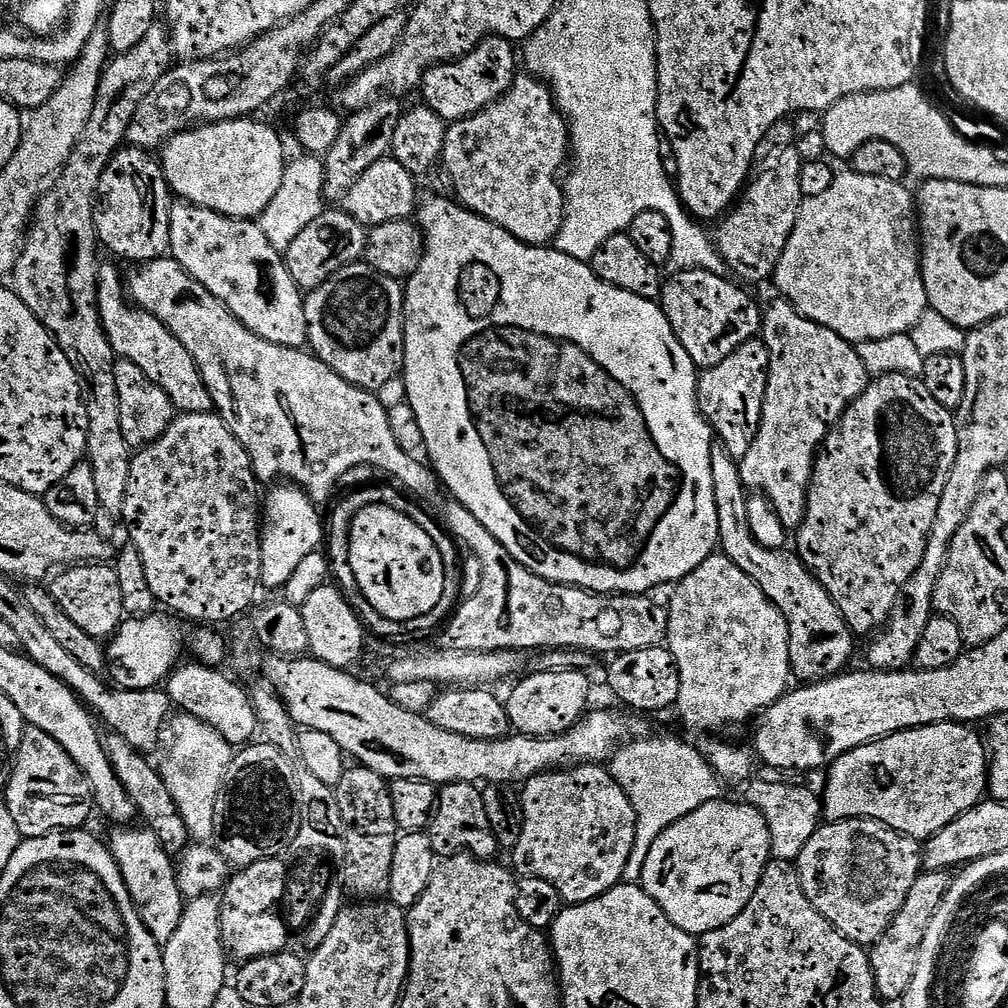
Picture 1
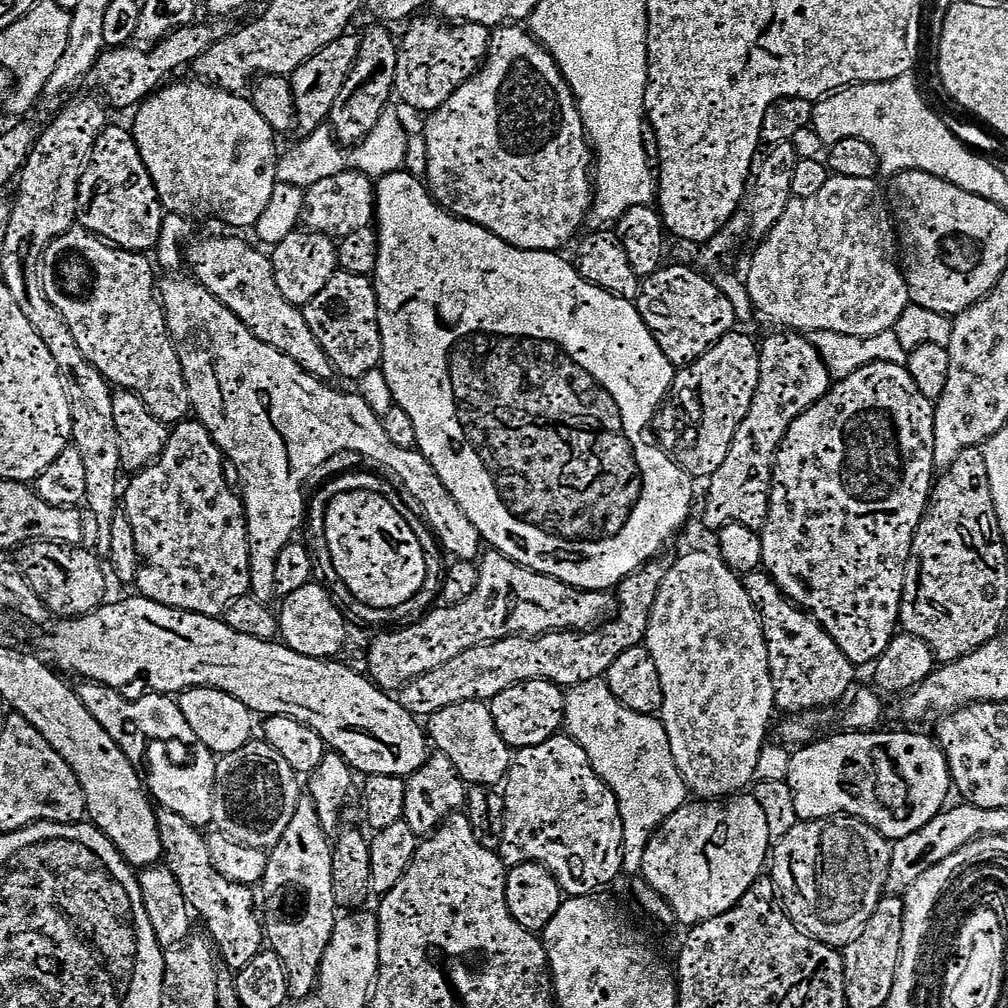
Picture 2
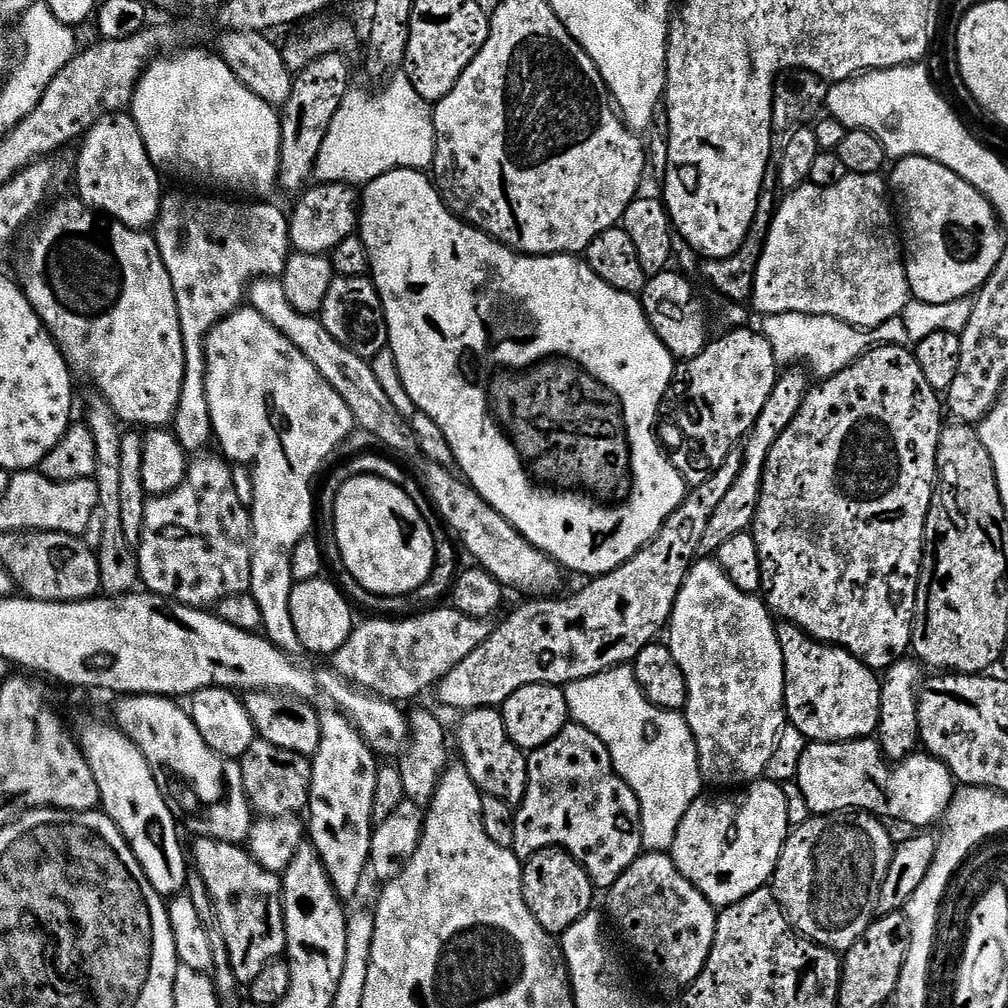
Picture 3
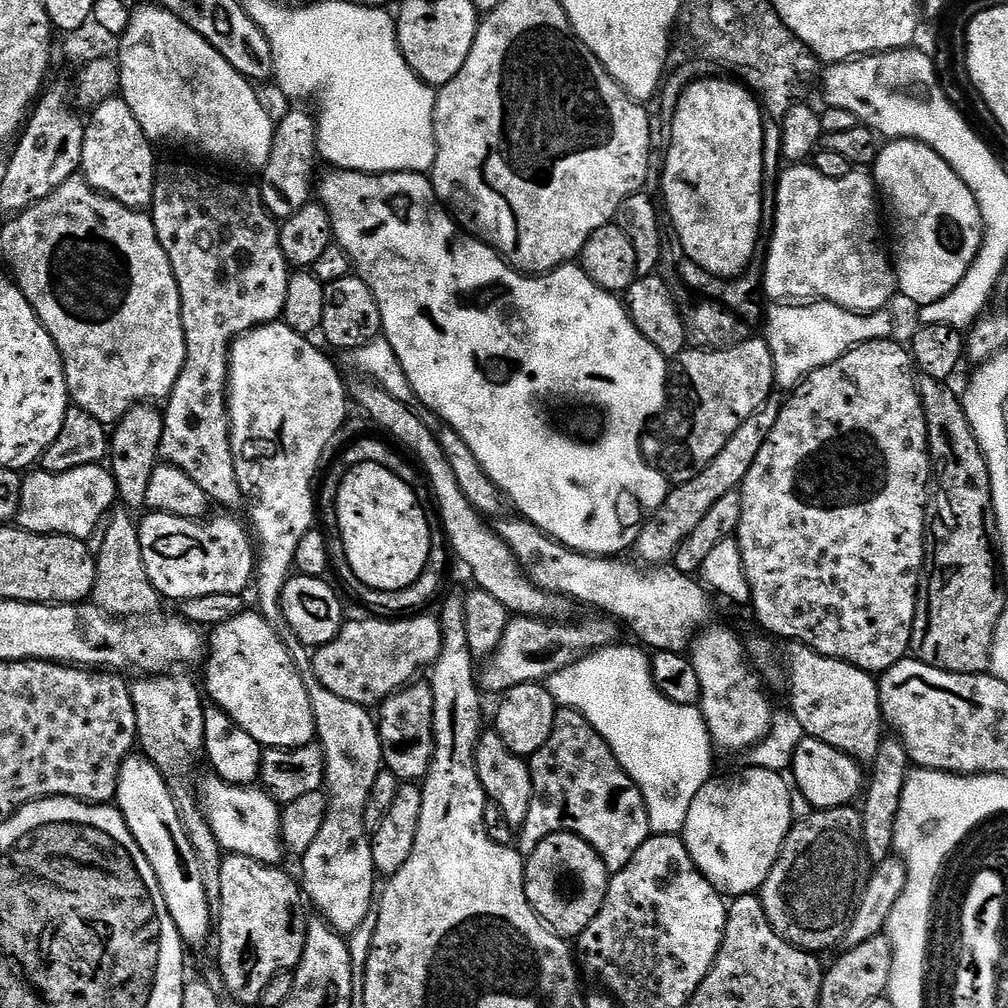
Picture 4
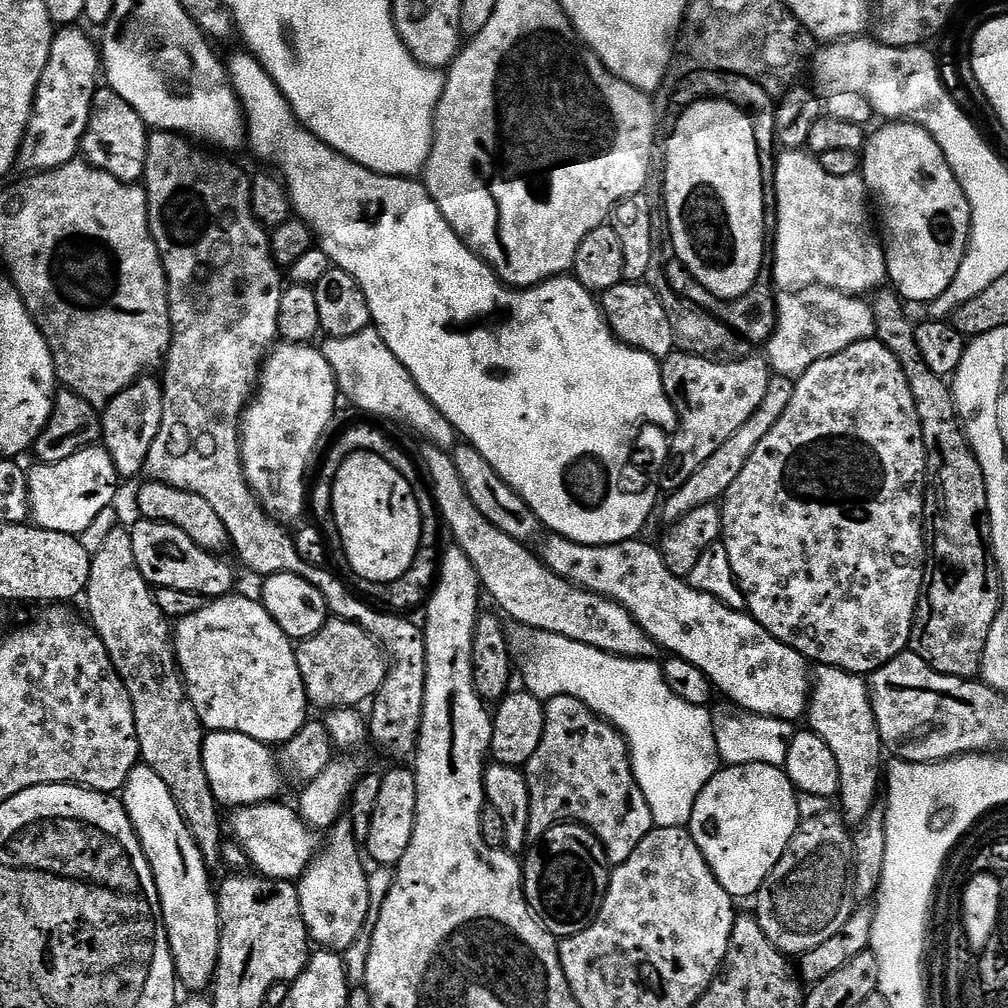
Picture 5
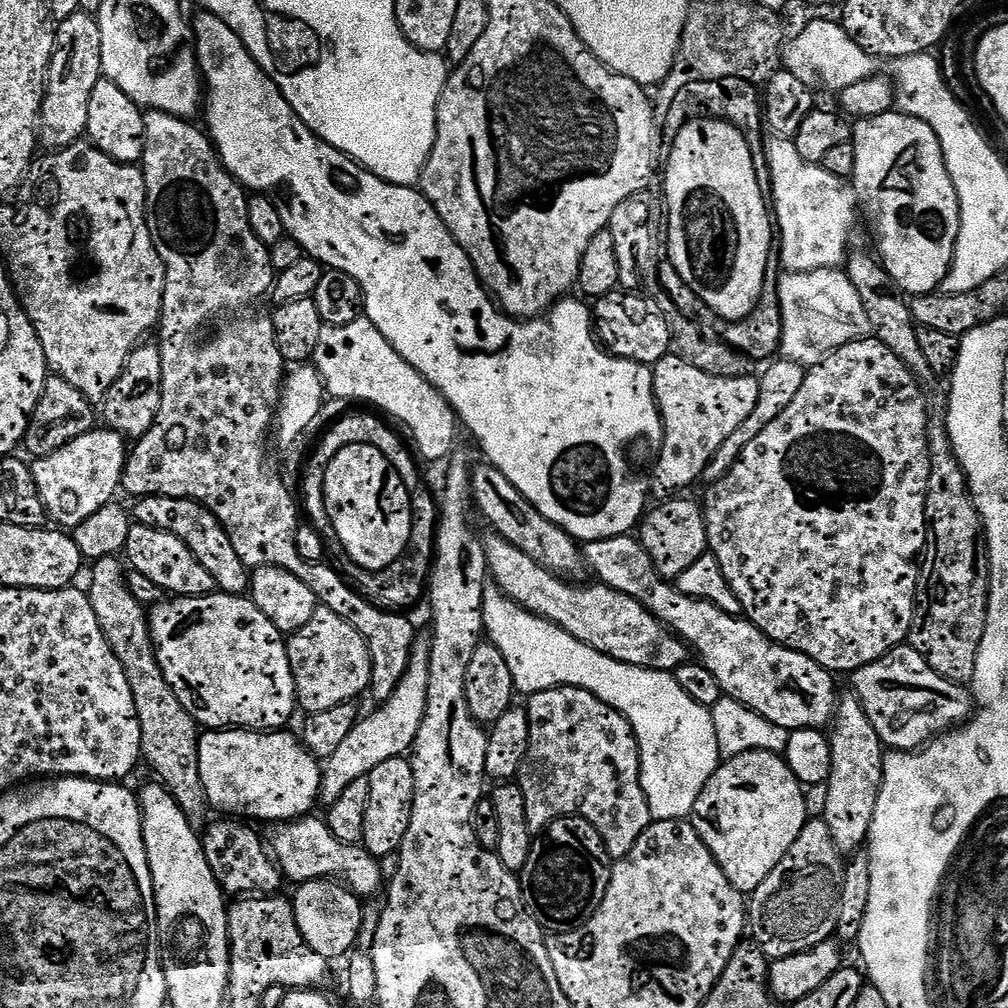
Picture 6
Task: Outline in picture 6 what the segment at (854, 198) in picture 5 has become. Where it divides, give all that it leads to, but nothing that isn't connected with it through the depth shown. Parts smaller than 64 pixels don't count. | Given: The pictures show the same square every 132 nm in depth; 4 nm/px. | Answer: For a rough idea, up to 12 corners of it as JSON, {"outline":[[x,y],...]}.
{"outline":[[795,139],[767,145],[788,272],[839,269],[858,220],[855,187],[806,162]]}

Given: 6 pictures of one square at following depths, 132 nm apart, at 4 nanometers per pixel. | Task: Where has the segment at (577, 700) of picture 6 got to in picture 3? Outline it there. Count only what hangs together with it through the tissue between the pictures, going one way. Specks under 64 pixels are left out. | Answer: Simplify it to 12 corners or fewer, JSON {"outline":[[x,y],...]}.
{"outline":[[569,722],[531,749],[512,851],[562,848],[607,890],[642,855],[640,803]]}

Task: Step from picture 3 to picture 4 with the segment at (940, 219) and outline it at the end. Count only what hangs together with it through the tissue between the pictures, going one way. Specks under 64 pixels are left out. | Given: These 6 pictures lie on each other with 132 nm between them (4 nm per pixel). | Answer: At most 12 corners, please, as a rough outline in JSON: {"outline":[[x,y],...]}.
{"outline":[[888,140],[870,175],[899,295],[946,298],[984,241],[970,186]]}

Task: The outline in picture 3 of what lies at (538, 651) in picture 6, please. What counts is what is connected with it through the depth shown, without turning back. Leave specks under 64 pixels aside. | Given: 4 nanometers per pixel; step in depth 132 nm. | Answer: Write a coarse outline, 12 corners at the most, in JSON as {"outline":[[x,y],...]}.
{"outline":[[632,666],[564,688],[668,852],[702,796],[687,719],[644,696]]}

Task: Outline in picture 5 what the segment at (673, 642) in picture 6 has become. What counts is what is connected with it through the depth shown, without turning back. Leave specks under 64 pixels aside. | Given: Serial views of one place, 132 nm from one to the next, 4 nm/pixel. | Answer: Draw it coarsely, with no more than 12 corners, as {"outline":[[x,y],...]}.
{"outline":[[419,459],[443,527],[509,621],[615,656],[658,645],[620,604],[486,522],[458,466]]}

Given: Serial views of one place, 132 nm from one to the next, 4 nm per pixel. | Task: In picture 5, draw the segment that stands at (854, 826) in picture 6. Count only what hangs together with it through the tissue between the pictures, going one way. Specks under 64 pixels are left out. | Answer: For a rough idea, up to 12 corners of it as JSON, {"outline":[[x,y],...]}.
{"outline":[[810,672],[807,727],[838,762],[839,807],[866,818],[882,788],[863,675]]}

